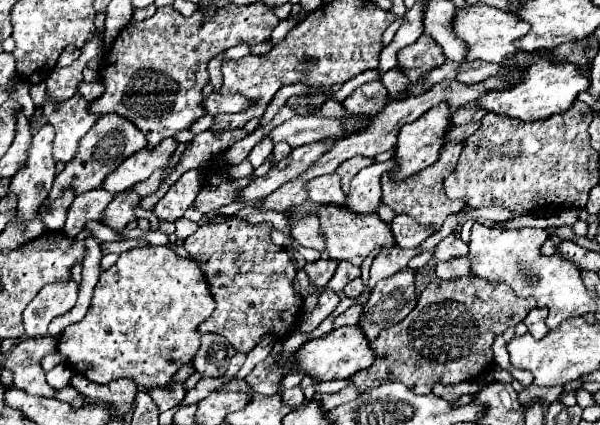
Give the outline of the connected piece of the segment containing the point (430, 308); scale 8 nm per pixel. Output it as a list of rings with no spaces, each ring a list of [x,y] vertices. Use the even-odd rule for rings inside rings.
[[[467,275],[459,279],[433,279],[419,295],[415,309],[401,323],[381,331],[371,343],[375,361],[371,367],[357,371],[349,383],[359,391],[383,381],[401,381],[413,393],[427,395],[433,383],[473,381],[491,367],[493,337],[507,327],[515,327],[537,307],[533,297],[517,297],[505,283],[489,283]]]

